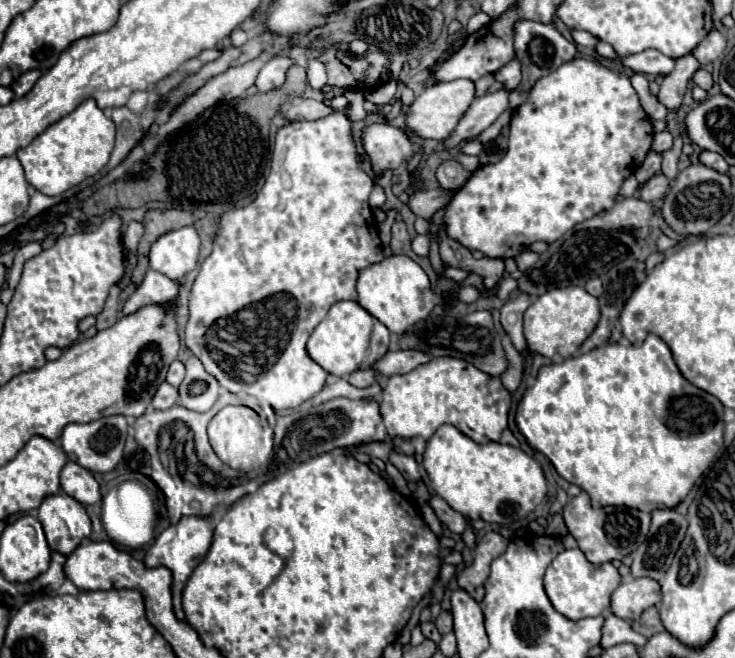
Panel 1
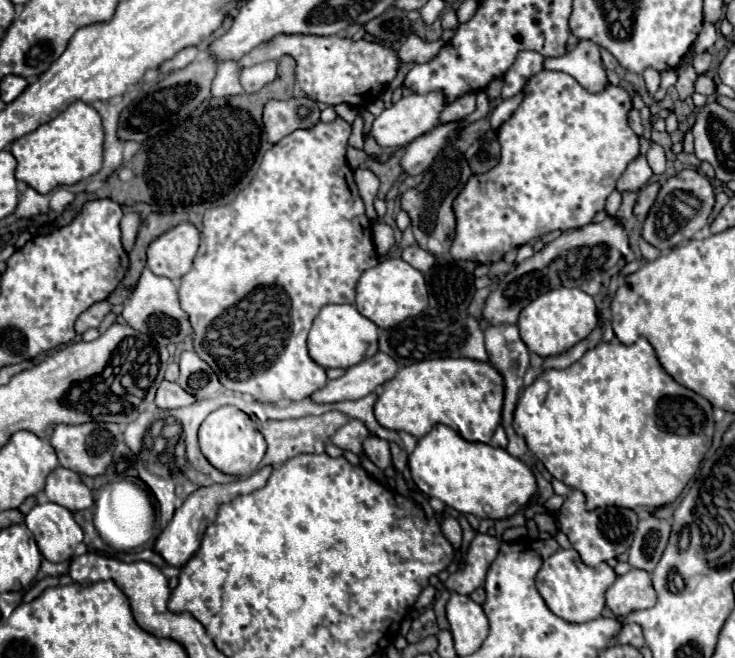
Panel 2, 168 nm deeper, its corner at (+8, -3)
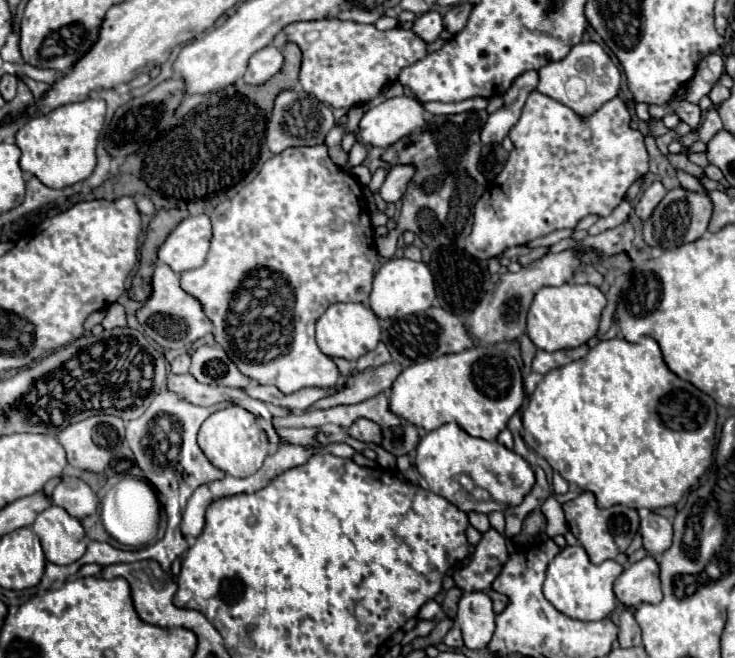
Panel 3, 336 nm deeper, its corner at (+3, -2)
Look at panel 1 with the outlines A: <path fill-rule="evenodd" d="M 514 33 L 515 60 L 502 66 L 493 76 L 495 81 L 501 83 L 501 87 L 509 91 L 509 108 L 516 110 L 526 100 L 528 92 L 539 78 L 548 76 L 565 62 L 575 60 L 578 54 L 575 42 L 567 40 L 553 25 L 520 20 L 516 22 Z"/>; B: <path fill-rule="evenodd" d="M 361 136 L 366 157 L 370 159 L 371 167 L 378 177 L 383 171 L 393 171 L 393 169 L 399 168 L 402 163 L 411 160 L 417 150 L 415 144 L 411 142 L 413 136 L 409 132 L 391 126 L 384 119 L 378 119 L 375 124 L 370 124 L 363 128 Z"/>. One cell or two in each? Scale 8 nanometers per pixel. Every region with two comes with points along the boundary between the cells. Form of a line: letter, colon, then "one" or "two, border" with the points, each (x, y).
A: two, border (515, 59), (520, 65), (520, 80), (519, 84), (509, 91)
B: one

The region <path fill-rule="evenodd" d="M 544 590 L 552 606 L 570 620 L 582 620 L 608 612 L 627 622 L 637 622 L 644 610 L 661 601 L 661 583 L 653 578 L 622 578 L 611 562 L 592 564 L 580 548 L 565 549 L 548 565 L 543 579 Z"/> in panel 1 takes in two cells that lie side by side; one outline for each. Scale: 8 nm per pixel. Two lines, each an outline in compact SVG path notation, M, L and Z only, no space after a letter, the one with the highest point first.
M580 548L565 549L548 565L543 579L544 590L552 606L570 620L582 620L610 612L612 592L622 581L619 569L611 562L592 564Z
M653 578L622 579L612 592L610 614L627 622L637 622L644 610L661 601L661 583Z

